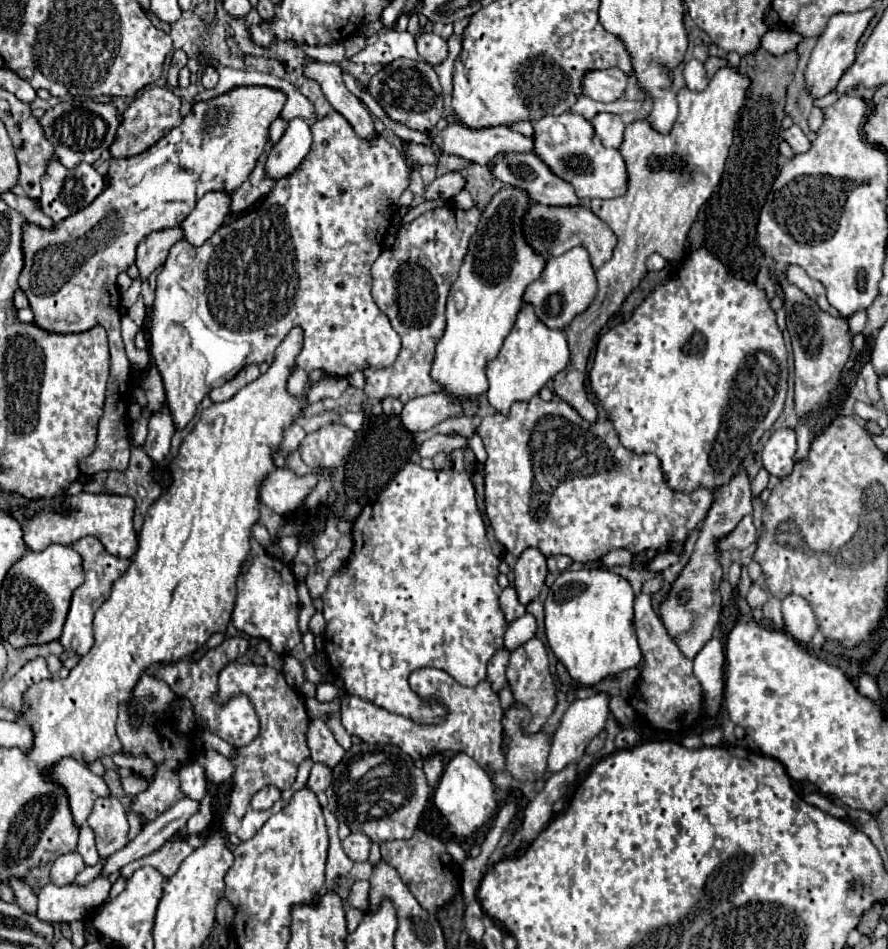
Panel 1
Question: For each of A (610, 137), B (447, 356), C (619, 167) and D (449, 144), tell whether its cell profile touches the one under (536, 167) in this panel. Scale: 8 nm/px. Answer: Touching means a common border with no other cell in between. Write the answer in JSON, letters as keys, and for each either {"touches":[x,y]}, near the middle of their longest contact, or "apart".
{"A":"apart","B":{"touches":[522,189]},"C":{"touches":[560,176]},"D":{"touches":[516,152]}}

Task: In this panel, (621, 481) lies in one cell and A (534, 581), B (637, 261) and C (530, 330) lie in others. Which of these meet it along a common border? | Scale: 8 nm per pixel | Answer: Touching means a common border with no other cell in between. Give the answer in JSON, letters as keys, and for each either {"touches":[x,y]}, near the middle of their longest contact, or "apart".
{"A":{"touches":[533,546]},"B":{"touches":[576,410]},"C":{"touches":[514,402]}}

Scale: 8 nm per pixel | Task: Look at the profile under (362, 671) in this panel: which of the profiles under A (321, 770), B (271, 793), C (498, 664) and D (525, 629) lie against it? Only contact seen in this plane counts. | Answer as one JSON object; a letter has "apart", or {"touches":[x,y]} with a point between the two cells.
{"A":"apart","B":"apart","C":{"touches":[489,659]},"D":{"touches":[504,633]}}

